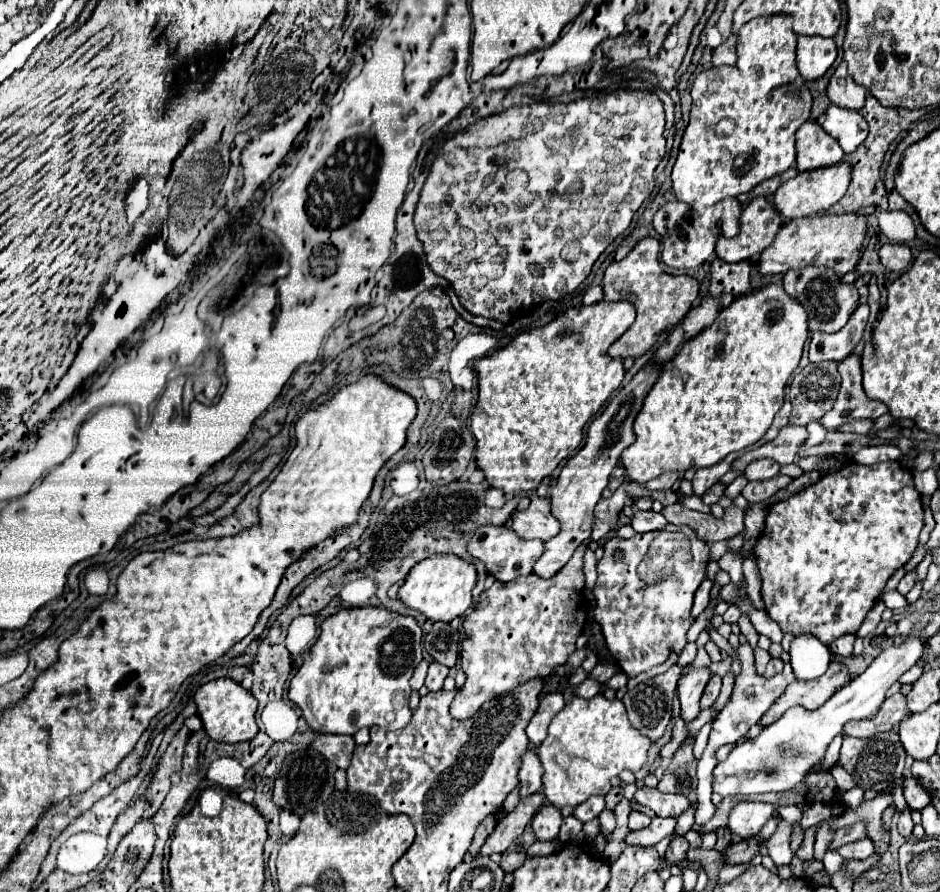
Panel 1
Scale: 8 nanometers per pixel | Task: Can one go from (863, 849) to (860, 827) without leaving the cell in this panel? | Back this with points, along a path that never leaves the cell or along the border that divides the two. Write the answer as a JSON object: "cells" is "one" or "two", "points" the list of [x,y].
{"cells":"two","points":[[836,850],[837,848],[839,848],[839,846],[844,846],[845,844],[850,844],[853,842],[857,843],[859,840],[864,840],[868,837]]}

